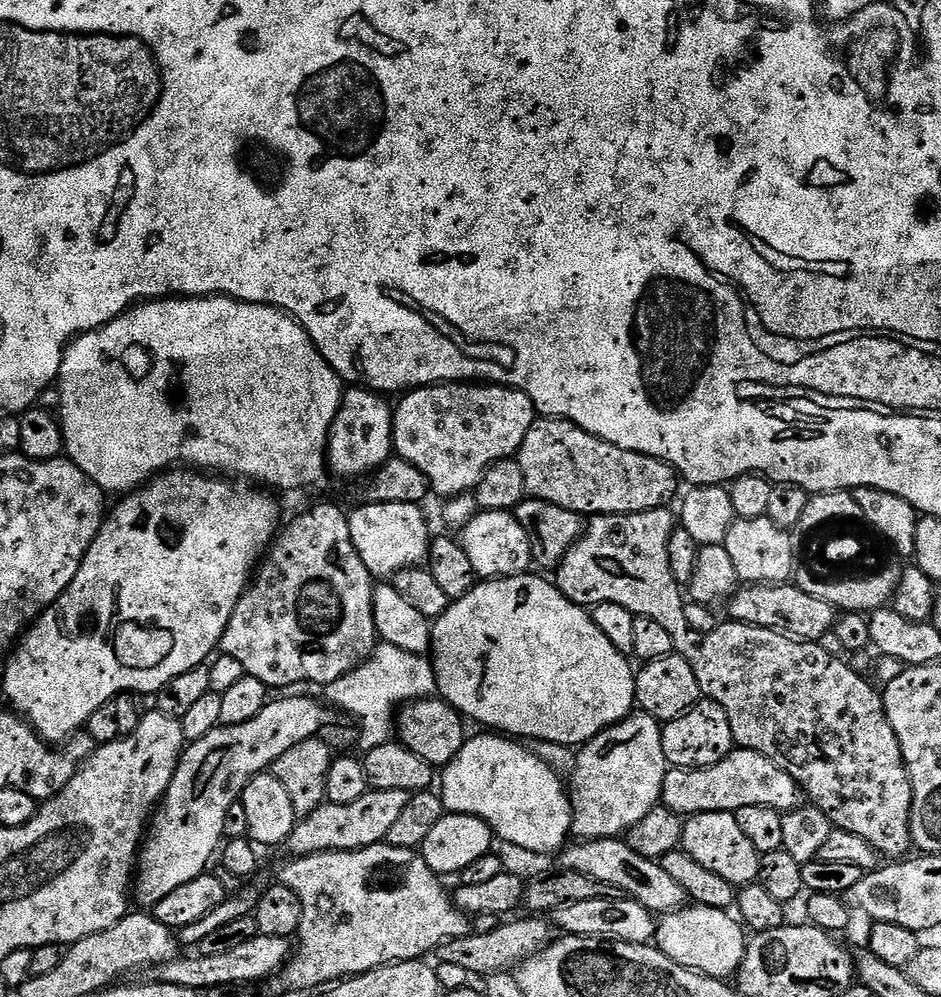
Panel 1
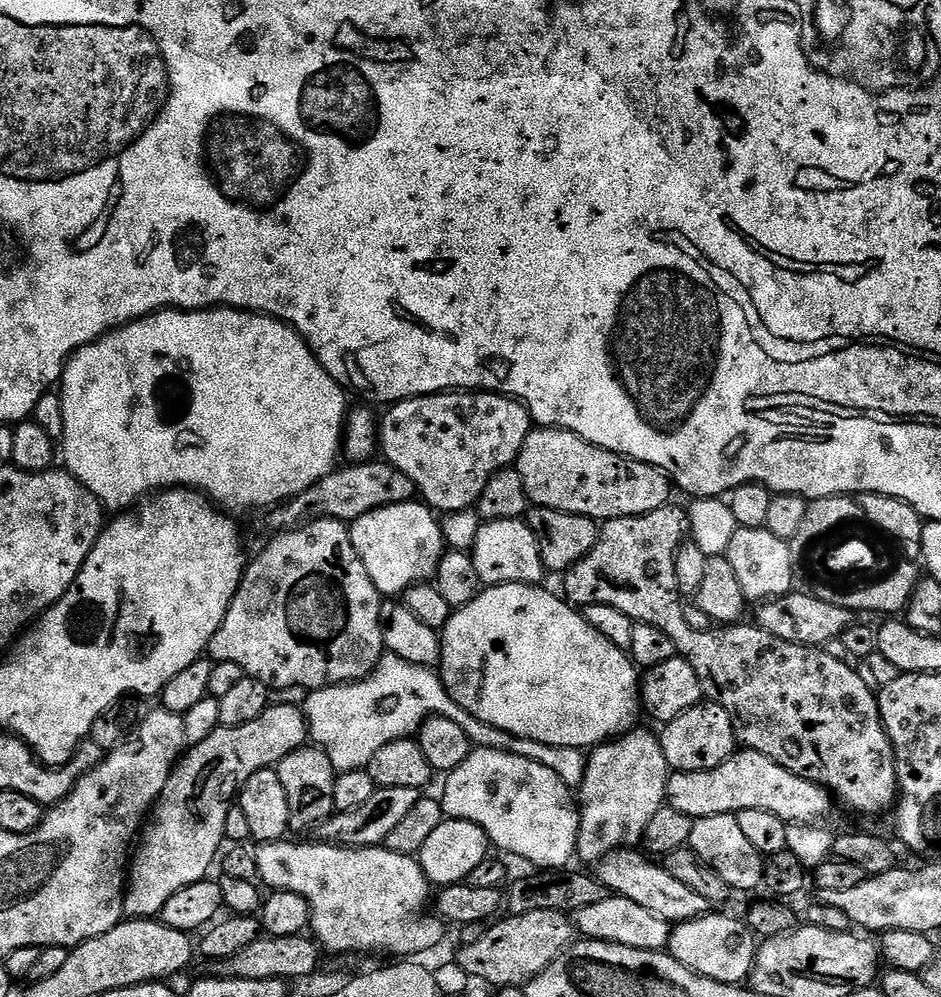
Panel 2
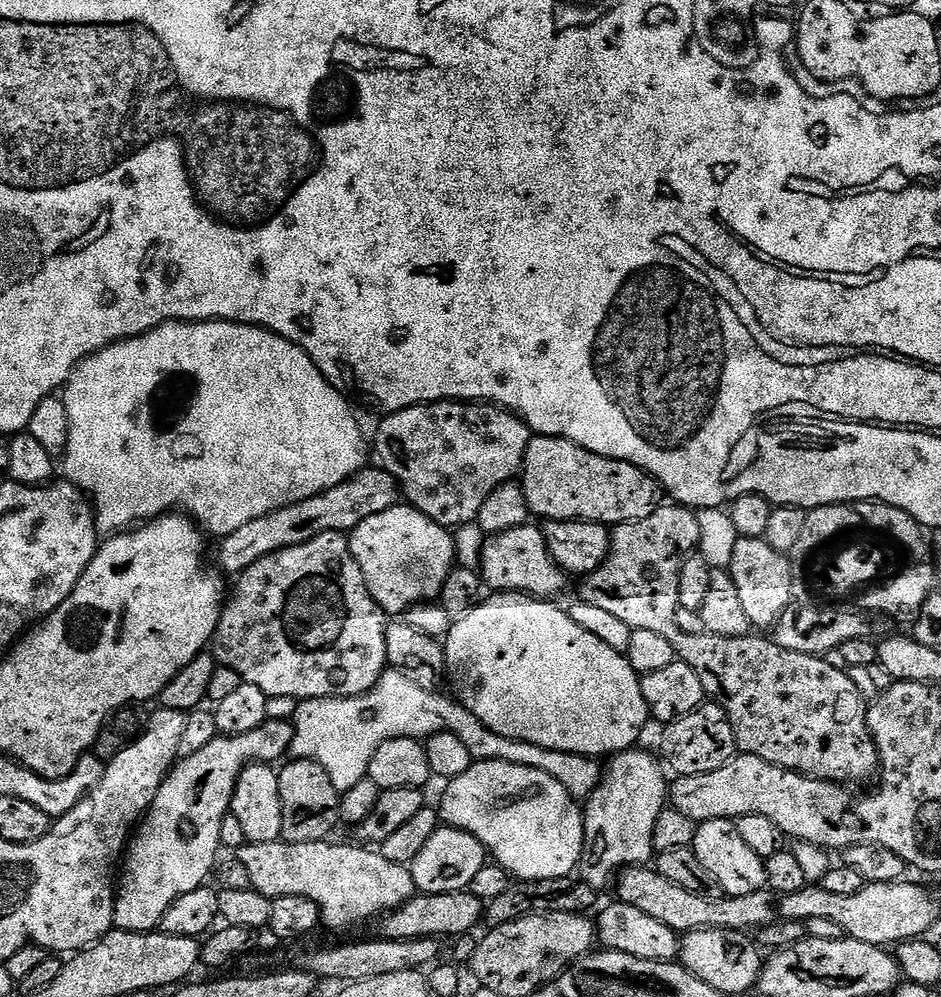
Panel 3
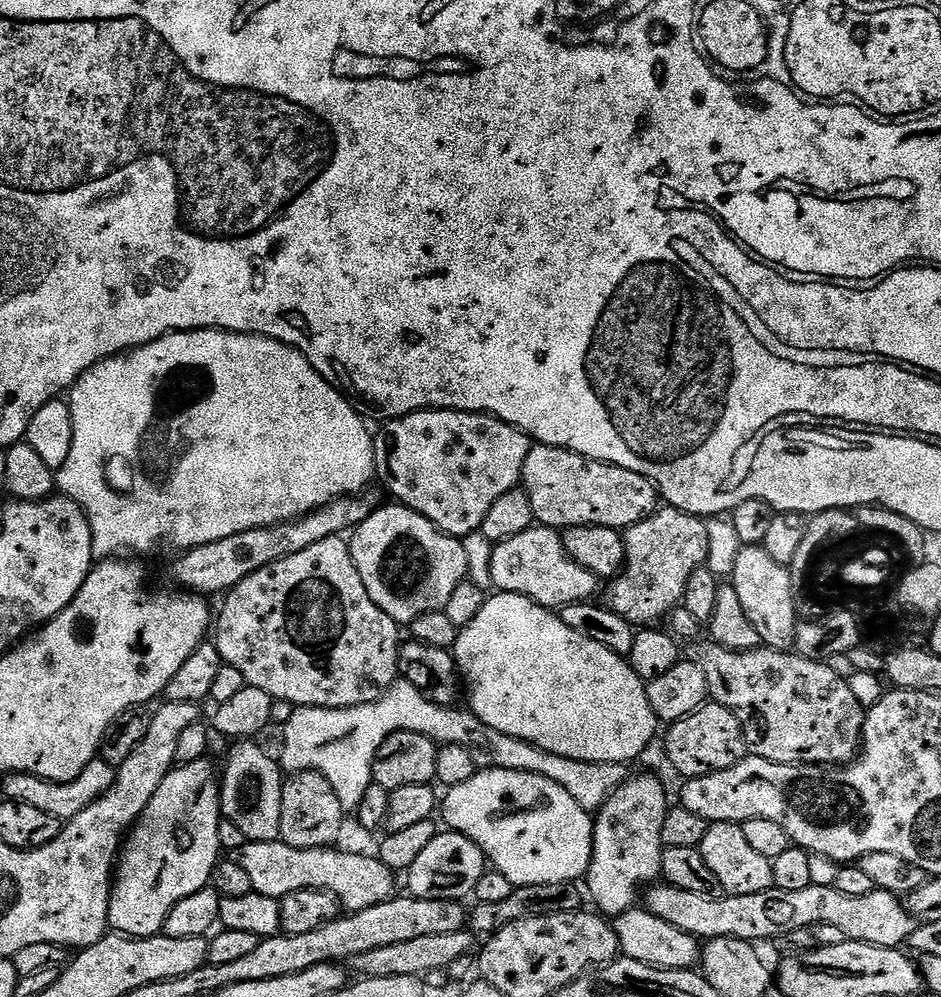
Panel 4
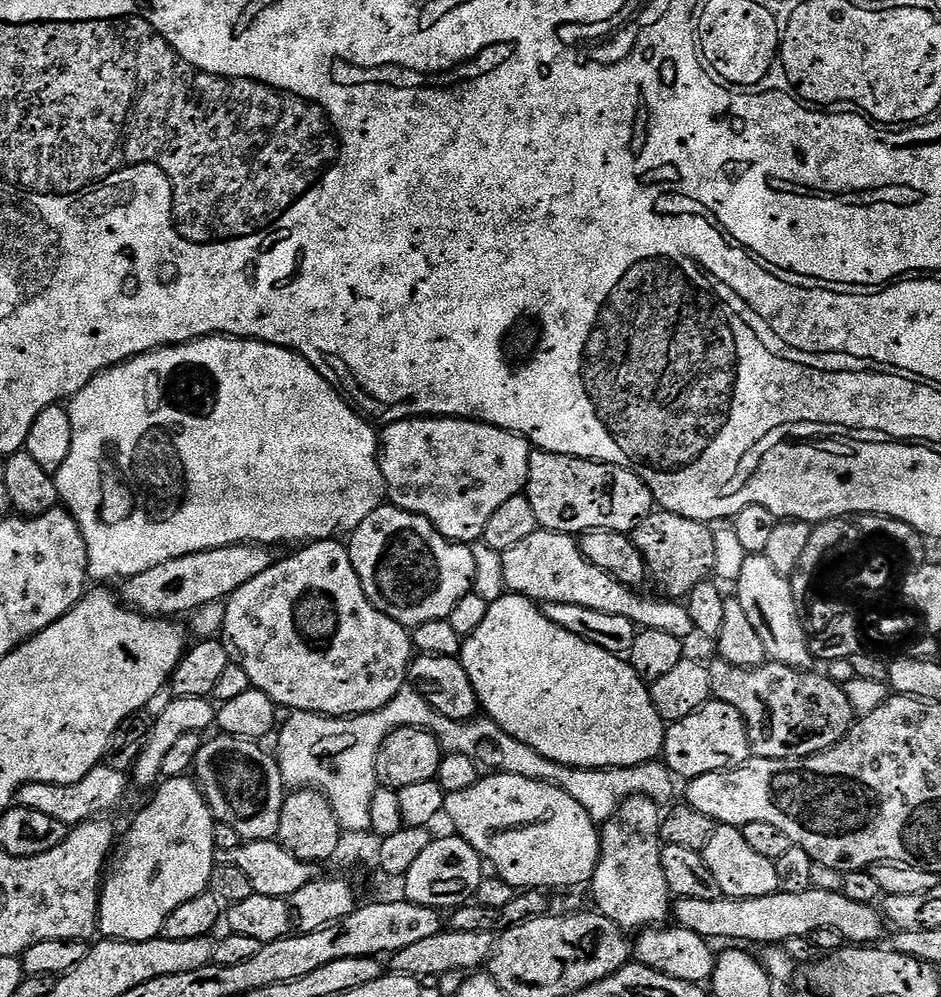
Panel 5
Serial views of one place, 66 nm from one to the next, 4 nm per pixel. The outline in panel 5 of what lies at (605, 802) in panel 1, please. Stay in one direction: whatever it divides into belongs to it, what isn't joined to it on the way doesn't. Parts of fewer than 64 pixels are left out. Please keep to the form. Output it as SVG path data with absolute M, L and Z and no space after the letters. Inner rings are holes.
M631 796L600 828L600 857L590 881L595 911L625 930L660 926L669 919L674 897L666 886L660 857L662 808L649 796Z

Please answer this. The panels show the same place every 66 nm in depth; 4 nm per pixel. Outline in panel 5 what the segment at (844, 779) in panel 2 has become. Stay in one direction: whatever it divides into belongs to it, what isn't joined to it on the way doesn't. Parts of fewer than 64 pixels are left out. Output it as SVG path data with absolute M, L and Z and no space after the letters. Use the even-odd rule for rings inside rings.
M654 510L636 528L634 539L648 567L648 575L668 598L687 597L700 580L713 575L714 534L705 521L682 518L682 514ZM713 660L714 662L708 664L712 695L715 699L734 706L734 710L742 714L755 759L801 760L825 752L839 742L853 726L854 713L843 687L839 683L836 685L828 676L819 676L816 670L801 670L775 662L765 662L757 668L735 668L725 660Z

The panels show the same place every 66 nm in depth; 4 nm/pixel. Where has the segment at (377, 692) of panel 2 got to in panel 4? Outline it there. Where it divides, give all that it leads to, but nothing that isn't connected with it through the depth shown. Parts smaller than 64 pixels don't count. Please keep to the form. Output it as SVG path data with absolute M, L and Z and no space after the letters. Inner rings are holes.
M403 678L397 679L396 683L390 686L388 693L380 700L362 706L354 706L353 708L296 708L293 711L293 716L284 724L284 749L281 750L280 756L278 755L278 763L281 769L288 774L294 772L322 774L326 778L326 782L330 782L330 786L334 786L334 794L338 794L345 810L355 810L362 802L362 794L366 794L366 790L372 784L374 758L378 754L382 742L386 742L386 738L390 738L390 734L395 732L417 732L418 734L426 734L440 746L446 744L462 746L472 752L473 758L480 766L542 774L546 778L558 782L558 786L562 786L562 790L566 790L566 794L570 794L570 798L574 798L574 802L578 802L578 806L582 806L582 810L586 810L589 814L599 812L600 807L610 798L610 794L614 794L614 790L629 779L630 772L628 771L630 768L627 764L578 762L574 758L562 758L558 754L550 754L530 742L510 738L510 734L502 734L498 730L494 730L494 726L486 726L486 722L482 722L482 718L478 718L470 710L461 708L460 706L435 704L426 693L418 690L410 681Z

